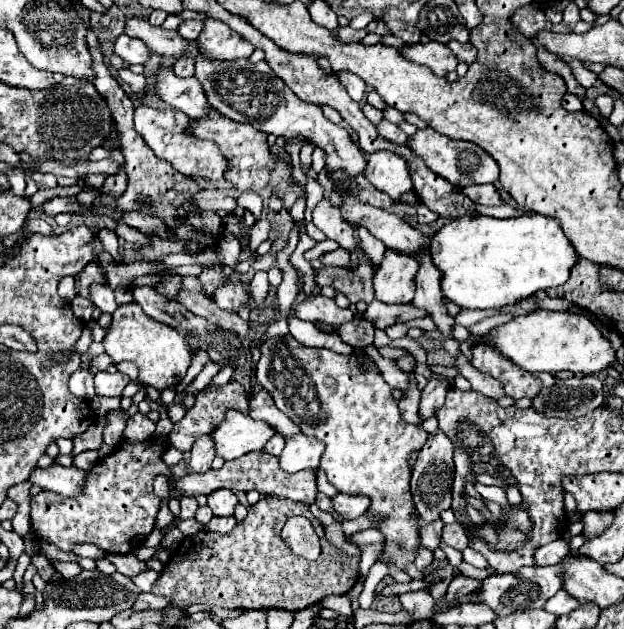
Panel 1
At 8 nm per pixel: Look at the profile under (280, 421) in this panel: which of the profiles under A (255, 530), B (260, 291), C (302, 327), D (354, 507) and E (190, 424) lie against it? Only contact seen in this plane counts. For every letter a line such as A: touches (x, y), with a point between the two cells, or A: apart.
A: apart
B: apart
C: apart
D: apart
E: touches (249, 405)

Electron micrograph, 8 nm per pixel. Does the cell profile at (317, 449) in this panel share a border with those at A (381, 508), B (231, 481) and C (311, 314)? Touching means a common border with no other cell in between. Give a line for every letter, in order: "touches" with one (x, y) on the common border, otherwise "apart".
A: touches (319, 440)
B: touches (289, 471)
C: apart

